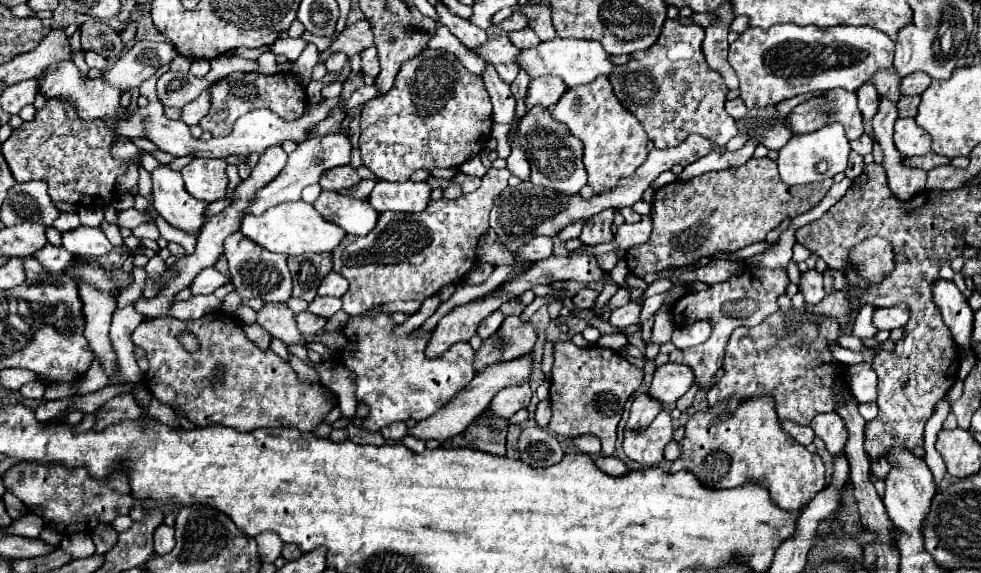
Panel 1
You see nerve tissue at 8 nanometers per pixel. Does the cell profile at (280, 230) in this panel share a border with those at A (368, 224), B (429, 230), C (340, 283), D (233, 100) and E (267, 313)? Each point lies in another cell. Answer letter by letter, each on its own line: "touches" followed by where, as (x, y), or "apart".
A: touches (328, 220)
B: touches (339, 243)
C: apart
D: apart
E: apart

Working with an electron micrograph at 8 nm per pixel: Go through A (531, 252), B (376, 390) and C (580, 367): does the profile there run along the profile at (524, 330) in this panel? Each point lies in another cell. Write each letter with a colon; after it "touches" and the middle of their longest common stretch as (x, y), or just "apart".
A: apart
B: touches (473, 362)
C: apart

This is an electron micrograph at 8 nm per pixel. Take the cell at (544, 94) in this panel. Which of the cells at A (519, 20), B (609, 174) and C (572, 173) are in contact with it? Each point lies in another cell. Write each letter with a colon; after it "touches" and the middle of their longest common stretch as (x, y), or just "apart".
A: apart
B: touches (560, 98)
C: touches (540, 104)

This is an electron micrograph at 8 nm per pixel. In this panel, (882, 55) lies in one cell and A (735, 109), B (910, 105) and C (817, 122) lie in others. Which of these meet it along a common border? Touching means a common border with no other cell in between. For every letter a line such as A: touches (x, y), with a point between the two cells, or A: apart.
A: touches (743, 102)
B: apart
C: touches (839, 87)

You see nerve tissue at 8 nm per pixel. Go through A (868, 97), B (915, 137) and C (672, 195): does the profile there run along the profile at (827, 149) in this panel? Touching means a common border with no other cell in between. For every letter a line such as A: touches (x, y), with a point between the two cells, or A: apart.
A: apart
B: apart
C: touches (796, 185)

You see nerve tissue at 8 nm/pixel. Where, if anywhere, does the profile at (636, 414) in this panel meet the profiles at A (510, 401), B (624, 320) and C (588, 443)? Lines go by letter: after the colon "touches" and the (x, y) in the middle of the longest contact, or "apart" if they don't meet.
A: apart
B: apart
C: apart

